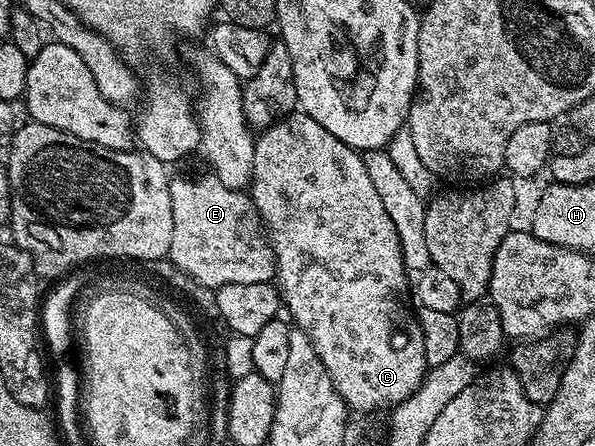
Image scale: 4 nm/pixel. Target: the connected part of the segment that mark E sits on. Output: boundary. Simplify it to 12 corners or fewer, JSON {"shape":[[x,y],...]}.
{"shape":[[173,176],[167,259],[215,291],[275,278],[247,192]]}

